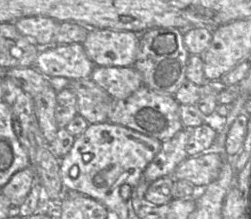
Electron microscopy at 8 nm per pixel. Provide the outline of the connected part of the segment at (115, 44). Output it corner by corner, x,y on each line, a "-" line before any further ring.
89,29
82,45
95,66
131,67
136,60
139,36
127,30

